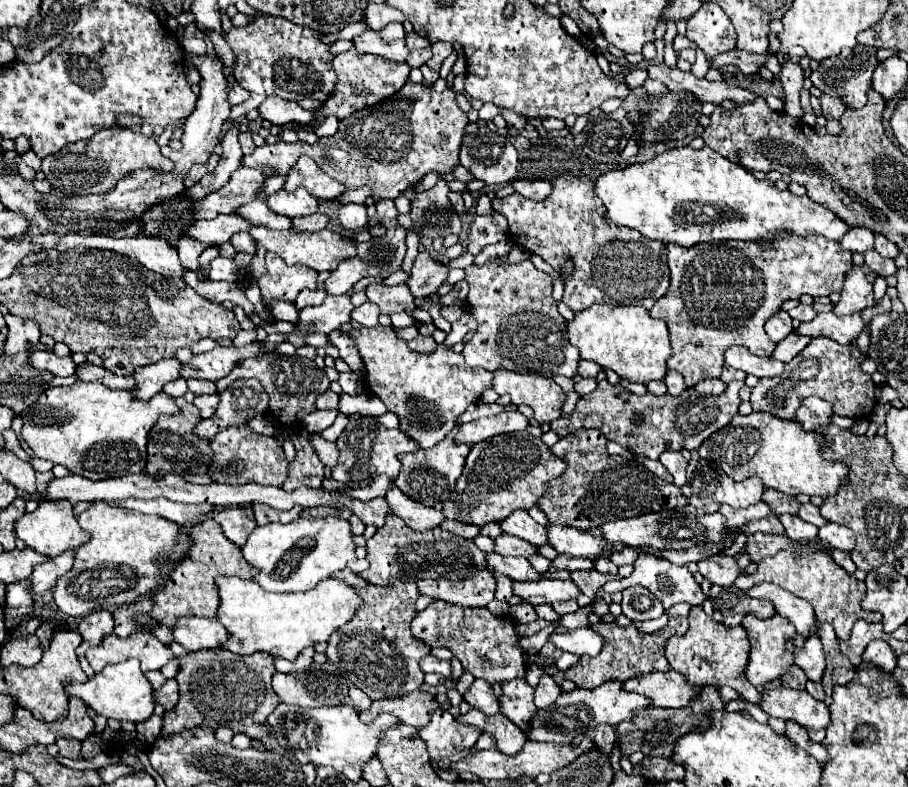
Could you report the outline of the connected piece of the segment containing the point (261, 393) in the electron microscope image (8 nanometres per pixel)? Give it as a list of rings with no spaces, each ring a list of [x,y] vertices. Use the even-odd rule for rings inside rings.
[[[258,378],[236,380],[228,390],[220,394],[216,414],[212,418],[200,420],[198,426],[194,426],[194,434],[198,438],[210,440],[226,426],[242,426],[248,418],[268,412],[268,402],[268,394]]]

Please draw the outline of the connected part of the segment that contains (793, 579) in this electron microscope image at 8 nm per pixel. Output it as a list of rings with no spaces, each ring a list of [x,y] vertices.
[[[780,550],[774,556],[766,556],[754,574],[750,576],[738,576],[734,580],[734,586],[738,590],[750,590],[756,584],[762,582],[772,582],[778,584],[780,588],[792,592],[798,598],[808,600],[814,606],[816,612],[816,620],[820,622],[830,622],[836,630],[836,636],[846,640],[854,622],[858,618],[864,618],[866,622],[873,623],[874,618],[878,616],[876,612],[862,610],[860,608],[860,600],[864,596],[864,582],[856,580],[852,574],[848,574],[844,568],[840,568],[828,552],[816,552],[816,554],[808,554],[808,556],[792,556],[788,550]]]

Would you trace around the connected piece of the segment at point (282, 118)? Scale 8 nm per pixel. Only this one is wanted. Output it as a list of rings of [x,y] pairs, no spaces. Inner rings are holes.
[[[266,98],[262,106],[258,106],[260,118],[272,124],[284,126],[290,122],[312,122],[312,112],[300,108],[296,102],[286,102],[282,98]]]

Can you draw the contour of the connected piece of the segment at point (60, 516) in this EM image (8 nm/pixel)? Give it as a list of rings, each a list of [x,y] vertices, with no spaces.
[[[58,500],[58,502],[40,502],[38,508],[32,514],[24,514],[22,518],[16,520],[14,524],[14,534],[16,538],[20,538],[26,546],[34,548],[36,552],[54,558],[66,550],[74,550],[78,546],[82,546],[90,534],[84,532],[76,520],[76,516],[72,514],[72,504],[66,500]]]

